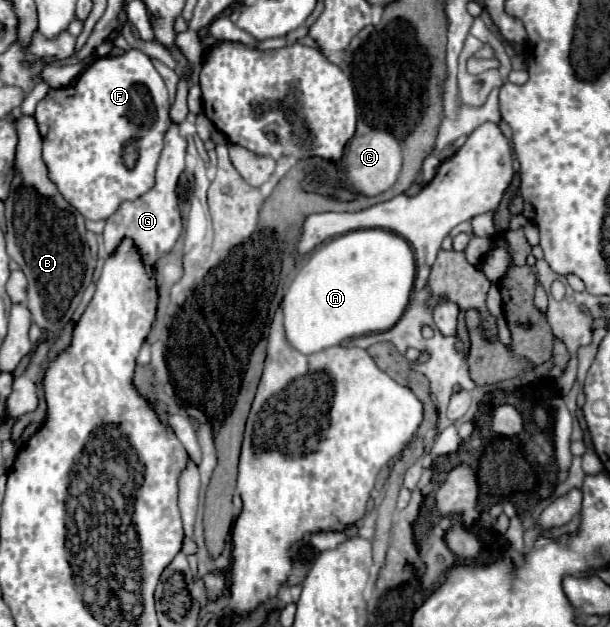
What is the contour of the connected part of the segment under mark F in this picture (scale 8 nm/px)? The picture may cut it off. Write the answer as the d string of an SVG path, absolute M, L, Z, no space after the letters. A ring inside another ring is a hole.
M129 49L127 53L123 53L121 57L101 57L101 59L95 59L89 67L85 67L85 71L79 75L77 83L73 85L67 85L67 87L59 87L59 89L51 89L39 103L37 103L37 109L35 109L35 121L37 121L37 127L39 127L39 135L43 139L43 161L47 165L47 171L49 171L49 179L57 185L59 193L65 197L65 201L69 205L73 205L85 219L91 219L91 221L99 221L99 219L107 219L111 217L121 203L125 201L133 201L137 199L139 195L143 195L145 191L151 189L151 183L155 181L155 167L157 167L157 161L159 161L159 155L161 155L161 149L163 149L163 139L165 139L165 133L169 129L169 99L167 99L167 87L163 83L163 77L157 73L157 69L153 67L151 59L139 51L139 49ZM133 115L139 115L139 123L133 121ZM129 141L137 141L135 143L135 149L131 149L131 153L125 149Z

